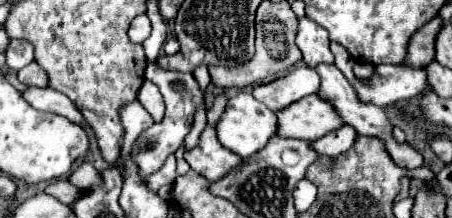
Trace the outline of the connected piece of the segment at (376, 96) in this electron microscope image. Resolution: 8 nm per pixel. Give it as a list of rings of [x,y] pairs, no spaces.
[[[331,43],[331,53],[335,55],[335,65],[341,71],[345,71],[345,77],[349,79],[349,83],[353,83],[353,89],[357,91],[357,95],[361,95],[361,99],[365,99],[365,103],[373,103],[377,107],[387,107],[395,101],[411,99],[411,97],[423,93],[429,85],[425,69],[411,69],[411,67],[403,67],[403,65],[379,65],[379,67],[375,67],[373,77],[361,79],[353,73],[353,59],[343,47],[339,47],[337,43]]]

